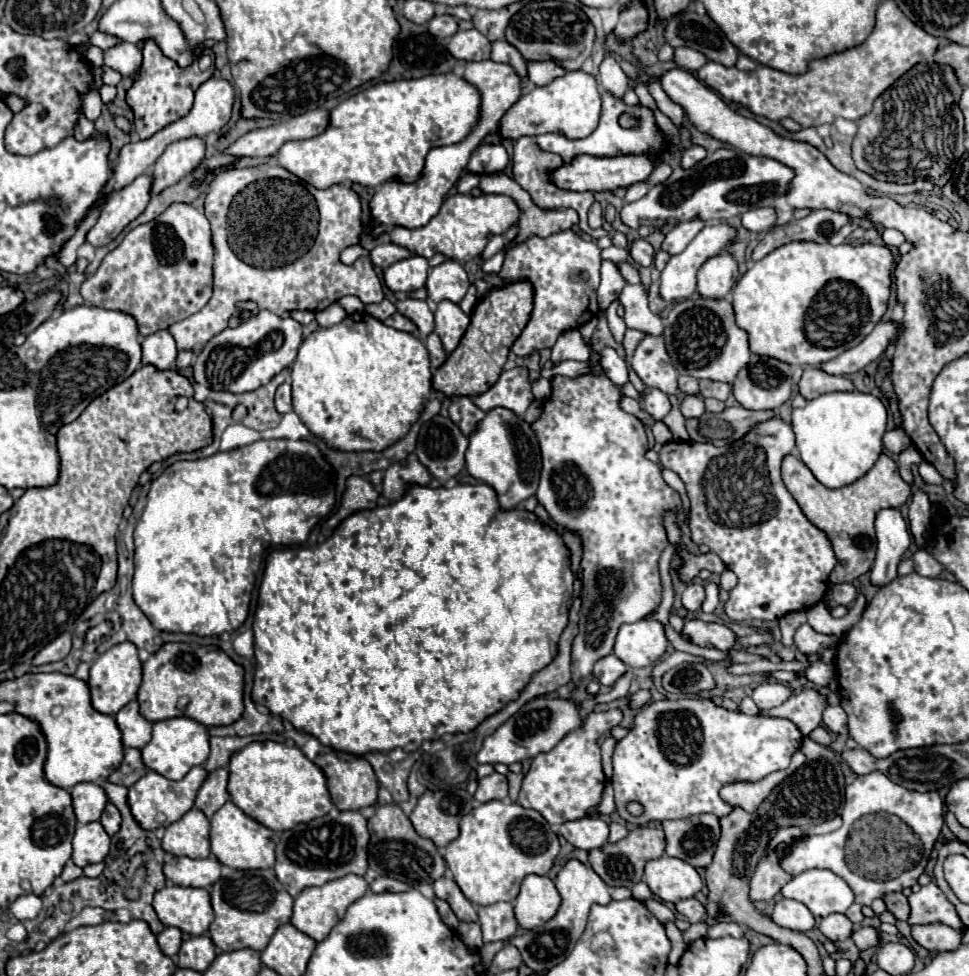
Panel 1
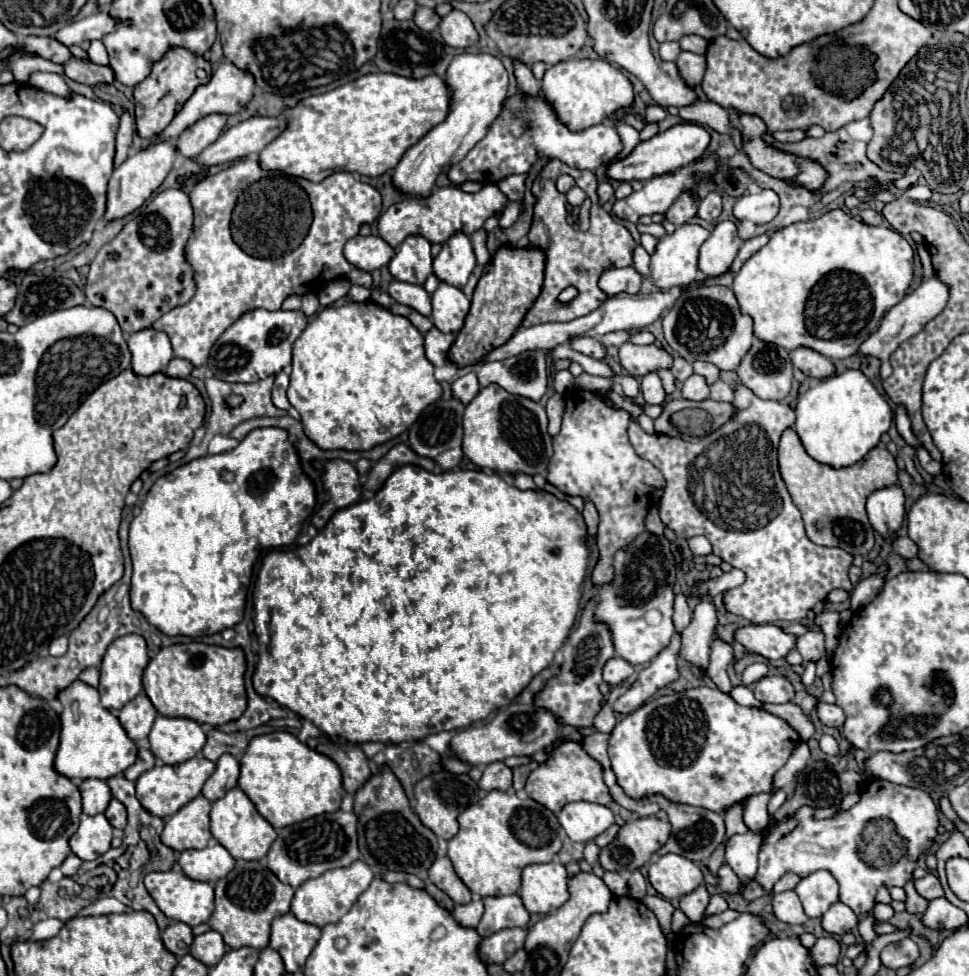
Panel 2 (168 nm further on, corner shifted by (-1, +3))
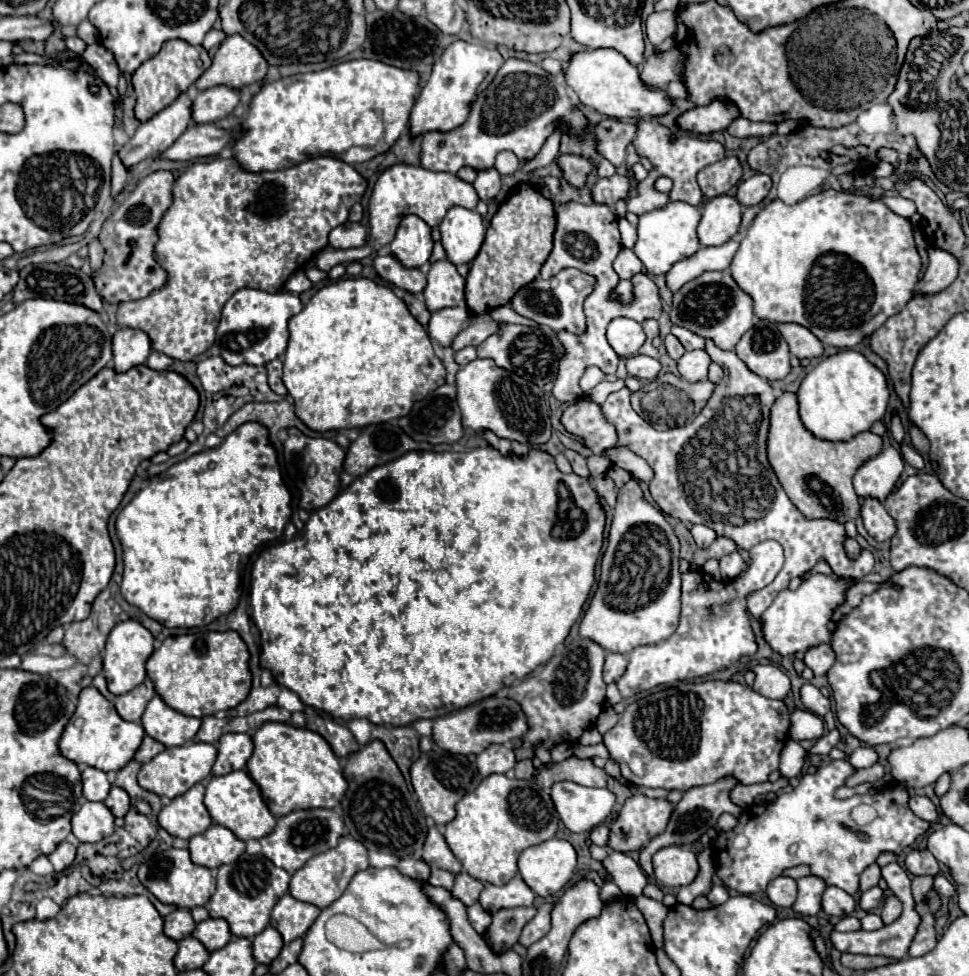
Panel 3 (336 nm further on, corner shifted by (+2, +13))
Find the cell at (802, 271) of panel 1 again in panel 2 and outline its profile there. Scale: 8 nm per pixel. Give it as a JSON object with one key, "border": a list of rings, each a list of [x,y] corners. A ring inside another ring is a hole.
{"border":[[[835,209],[821,217],[775,231],[769,243],[739,269],[733,281],[733,293],[739,301],[741,313],[753,319],[753,333],[757,339],[779,345],[787,351],[809,347],[829,359],[845,359],[879,329],[883,315],[903,299],[913,279],[911,265],[913,249],[897,231],[883,225],[869,227],[841,209]]]}

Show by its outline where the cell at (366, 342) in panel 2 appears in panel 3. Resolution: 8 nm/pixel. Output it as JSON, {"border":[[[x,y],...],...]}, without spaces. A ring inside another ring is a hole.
{"border":[[[348,277],[316,291],[308,305],[288,321],[290,341],[282,357],[282,381],[294,399],[298,419],[312,431],[360,429],[404,417],[416,401],[444,385],[444,365],[436,357],[428,331],[418,325],[406,303],[386,285]]]}

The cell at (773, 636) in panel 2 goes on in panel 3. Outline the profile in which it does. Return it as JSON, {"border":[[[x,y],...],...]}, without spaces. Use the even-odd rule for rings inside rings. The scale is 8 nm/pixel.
{"border":[[[812,573],[796,591],[790,591],[790,589],[782,591],[762,615],[764,639],[774,649],[774,653],[796,655],[796,653],[806,653],[814,645],[830,643],[832,631],[828,629],[828,623],[832,619],[834,609],[846,601],[846,593],[852,585],[854,585],[854,579],[850,577]]]}

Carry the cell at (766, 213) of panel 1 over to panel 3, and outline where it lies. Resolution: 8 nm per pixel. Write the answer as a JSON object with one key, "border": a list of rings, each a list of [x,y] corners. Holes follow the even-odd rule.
{"border":[[[756,173],[750,179],[740,181],[738,191],[736,191],[736,199],[748,207],[748,205],[758,205],[770,191],[772,187],[772,179],[764,173]]]}

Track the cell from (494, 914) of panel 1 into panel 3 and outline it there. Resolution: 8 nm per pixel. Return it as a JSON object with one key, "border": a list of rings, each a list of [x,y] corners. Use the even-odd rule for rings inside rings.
{"border":[[[514,875],[506,885],[492,885],[486,883],[484,891],[480,893],[480,905],[488,913],[496,913],[504,907],[526,907],[534,901],[534,891],[524,883],[520,875]]]}

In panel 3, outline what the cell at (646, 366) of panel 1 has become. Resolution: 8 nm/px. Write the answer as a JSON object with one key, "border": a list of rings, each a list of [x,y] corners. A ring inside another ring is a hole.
{"border":[[[616,317],[614,321],[610,321],[606,335],[608,335],[608,343],[620,357],[634,355],[646,339],[642,325],[628,317]]]}

